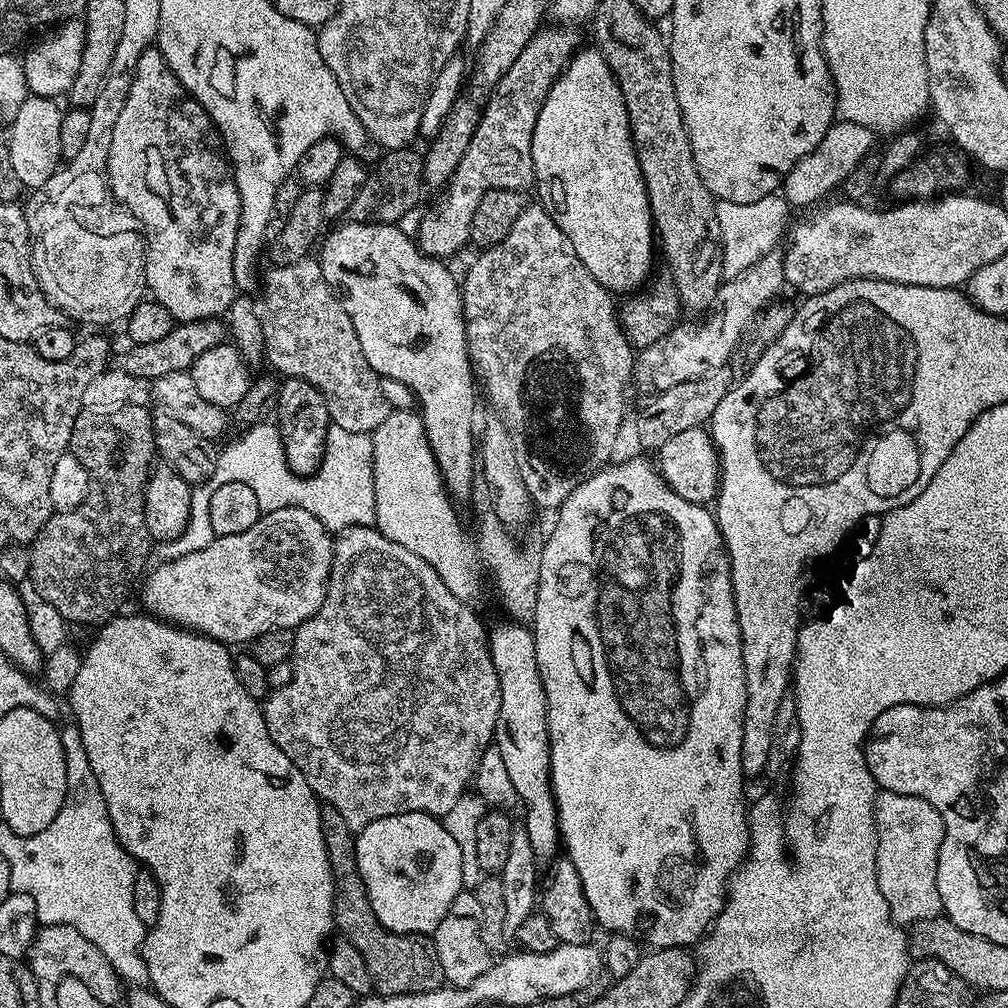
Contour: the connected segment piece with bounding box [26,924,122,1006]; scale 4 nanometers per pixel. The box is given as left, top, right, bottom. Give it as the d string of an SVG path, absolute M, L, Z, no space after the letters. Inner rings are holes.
M45 924L37 931L32 944L28 947L28 955L26 957L28 969L37 981L55 982L66 978L78 978L78 982L82 982L96 997L102 1002L106 1002L109 1006L116 1006L122 1000L122 981L120 976L114 970L114 966L110 966L110 962L106 958L106 954L102 954L102 950L98 950L98 946L94 946L94 942L90 942L90 938L78 934L78 930L74 930L74 926L66 926L65 924Z

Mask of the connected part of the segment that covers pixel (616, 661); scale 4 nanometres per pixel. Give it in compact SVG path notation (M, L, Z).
M624 460L621 464L609 463L594 473L588 480L583 480L577 488L562 502L555 513L556 525L538 556L538 579L536 582L536 614L530 621L532 637L536 643L538 670L542 678L542 686L546 690L546 706L548 707L548 737L550 738L550 774L552 775L552 793L556 799L556 809L560 819L560 838L567 859L574 862L574 870L578 870L578 878L582 878L582 890L586 894L586 902L592 911L593 921L605 928L605 933L620 933L633 938L645 936L653 949L688 948L704 939L709 928L715 924L718 914L724 908L728 894L728 886L732 873L744 863L748 855L748 814L750 800L744 797L746 777L742 770L742 726L746 714L746 666L742 662L742 634L738 626L736 599L732 589L732 567L728 561L728 551L720 528L716 525L716 517L703 504L686 502L674 489L664 481L657 465L648 460Z

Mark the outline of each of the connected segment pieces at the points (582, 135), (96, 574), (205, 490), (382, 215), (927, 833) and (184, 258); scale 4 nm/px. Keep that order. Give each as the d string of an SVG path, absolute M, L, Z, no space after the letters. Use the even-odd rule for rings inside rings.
M595 46L581 47L571 62L564 67L564 73L556 79L554 86L550 86L550 94L546 94L546 102L542 102L542 110L538 114L538 122L534 126L532 157L536 175L534 192L540 195L539 203L550 214L550 218L554 218L558 230L562 230L562 234L566 234L566 238L570 242L570 246L574 246L574 254L578 254L582 266L586 266L586 270L590 270L590 274L594 274L596 281L613 294L619 294L619 292L632 294L643 289L649 283L648 275L652 272L652 259L658 256L658 240L654 235L652 211L648 205L648 191L644 185L642 170L638 166L636 147L632 144L632 131L626 114L626 102L622 98L622 90L618 86L614 74L599 48Z
M133 402L111 414L90 414L82 410L74 422L68 447L88 472L87 498L74 510L55 511L28 550L31 558L29 581L34 584L35 595L50 602L71 625L98 626L110 620L119 611L120 602L145 568L150 550L154 548L145 514L145 487L158 456L152 417L151 411Z
M257 422L247 431L241 440L219 449L216 469L208 483L193 487L188 529L178 538L159 545L161 561L177 560L194 550L202 550L214 539L212 494L218 486L226 486L226 482L246 482L258 494L261 513L283 508L306 510L306 514L314 514L333 534L346 528L375 525L374 446L369 433L350 433L332 424L320 468L312 476L299 476L287 464L283 438L275 423Z
M412 146L407 148L389 148L383 153L384 157L382 157L381 160L377 162L376 169L374 169L373 172L365 178L364 185L362 185L361 188L357 190L356 197L353 198L352 205L350 205L348 208L347 219L349 221L358 224L396 224L397 222L400 222L400 219L402 219L403 216L407 214L407 212L412 212L415 210L416 203L418 203L420 200L420 195L422 195L423 192L426 192L426 185L424 182L424 158L419 151L416 153L414 149L415 147Z
M880 790L876 793L874 818L878 890L890 906L892 919L901 926L911 926L941 915L944 907L938 894L938 854L944 837L942 814L917 796Z
M159 47L148 48L137 61L126 106L115 123L107 179L112 195L130 214L134 214L144 234L144 283L147 291L151 299L166 306L179 323L223 317L237 298L234 242L238 234L240 199L232 169L215 122L182 86L182 82L178 82Z

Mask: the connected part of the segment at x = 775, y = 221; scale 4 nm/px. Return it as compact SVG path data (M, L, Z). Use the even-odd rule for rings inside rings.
M772 193L758 202L726 202L717 200L716 213L722 226L722 250L724 251L725 279L737 277L742 270L749 269L758 258L775 251L778 240L785 235L784 228L790 213L790 205L783 195Z

